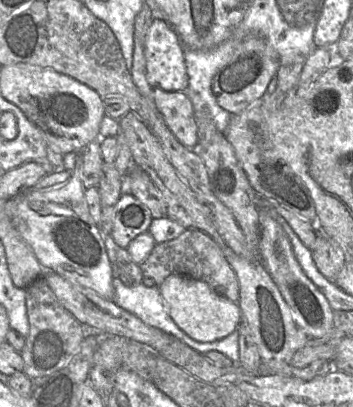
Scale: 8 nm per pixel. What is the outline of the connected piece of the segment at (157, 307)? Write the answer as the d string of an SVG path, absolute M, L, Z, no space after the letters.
M114 277L113 301L126 311L134 314L145 323L157 327L180 339L186 336L191 341L201 345L202 343L188 336L172 319L168 308L162 298L160 288L147 287L143 283L136 286L125 286L118 277Z

